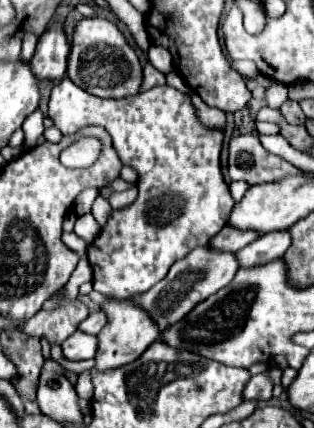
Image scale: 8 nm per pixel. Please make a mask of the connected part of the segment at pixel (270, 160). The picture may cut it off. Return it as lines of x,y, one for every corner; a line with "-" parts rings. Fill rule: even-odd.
254,134
248,136
234,136
228,146
228,174
232,180
246,180
248,184
262,184
262,182
276,182
278,178
286,174
296,174
298,168
294,168
284,158
278,158
264,150
264,146
258,142

